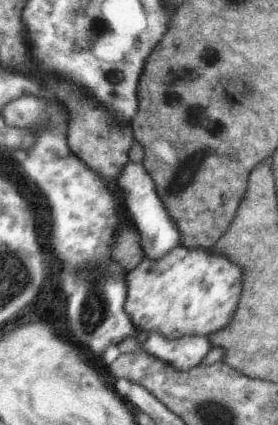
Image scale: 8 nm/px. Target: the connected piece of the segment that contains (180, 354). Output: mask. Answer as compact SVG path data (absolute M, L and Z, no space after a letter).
M154 331L140 332L138 340L149 355L173 364L182 372L188 372L202 364L213 345L210 340L200 335L184 335L179 339L169 339Z

